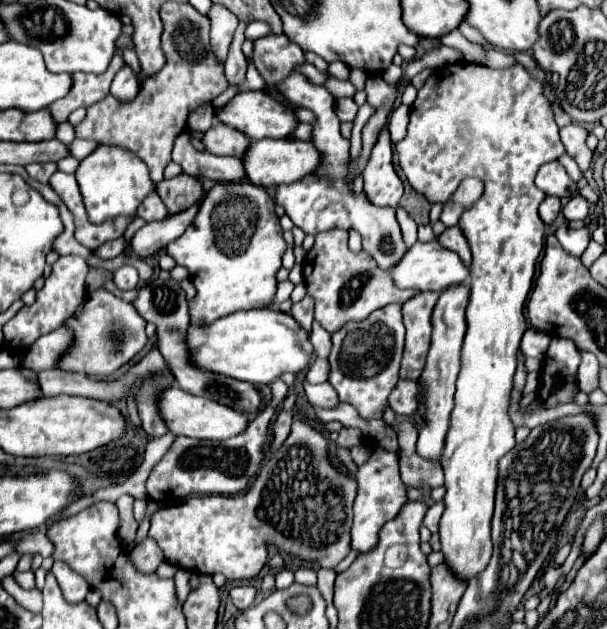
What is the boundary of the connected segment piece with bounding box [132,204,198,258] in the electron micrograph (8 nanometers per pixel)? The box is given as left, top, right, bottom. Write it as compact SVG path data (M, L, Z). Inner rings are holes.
M192 204L190 208L186 208L186 212L178 212L174 216L168 214L166 220L148 222L132 238L132 248L134 248L136 256L148 258L154 252L158 252L160 248L166 248L166 244L170 244L172 240L182 236L182 232L194 220L196 212L198 212L198 204Z

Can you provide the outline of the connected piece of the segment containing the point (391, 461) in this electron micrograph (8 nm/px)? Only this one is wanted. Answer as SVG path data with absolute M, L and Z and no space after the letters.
M374 446L370 460L358 468L356 472L358 480L358 496L354 502L354 526L352 526L352 550L358 554L366 554L376 548L378 544L378 532L380 528L398 516L402 506L408 502L406 486L400 480L400 468L398 468L398 456L394 452L386 452L384 448Z

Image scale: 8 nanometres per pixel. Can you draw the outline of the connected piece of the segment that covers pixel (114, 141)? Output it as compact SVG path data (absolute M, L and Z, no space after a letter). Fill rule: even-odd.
M166 2L160 10L160 16L164 22L162 48L168 58L166 66L158 74L146 78L132 102L118 104L114 96L106 96L104 100L92 104L86 118L76 126L76 138L128 148L148 166L150 180L154 182L164 178L162 172L170 162L174 140L186 128L186 116L190 116L192 108L212 102L228 88L224 66L218 64L210 50L210 20L194 6L180 2Z

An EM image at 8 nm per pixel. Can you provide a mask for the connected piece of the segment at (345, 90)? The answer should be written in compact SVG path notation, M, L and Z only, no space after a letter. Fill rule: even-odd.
M328 76L328 80L324 82L324 88L334 96L334 98L342 98L342 96L354 96L356 88L348 82L348 80L338 80L334 76Z

